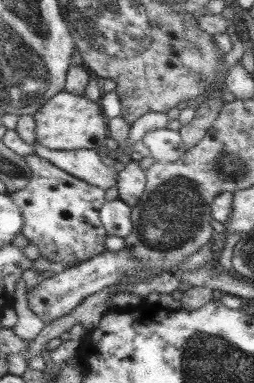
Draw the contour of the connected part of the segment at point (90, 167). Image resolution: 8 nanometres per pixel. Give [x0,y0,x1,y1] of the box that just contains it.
[31,140,118,190]

